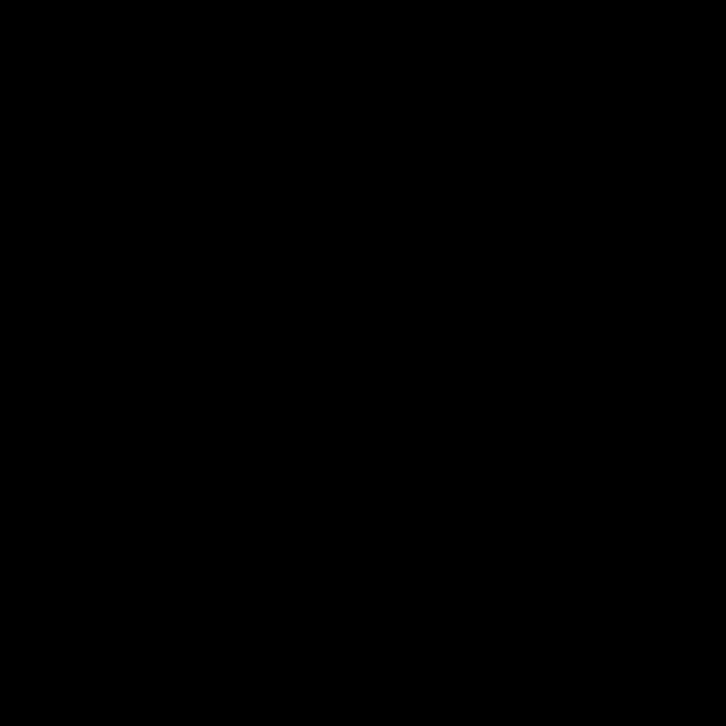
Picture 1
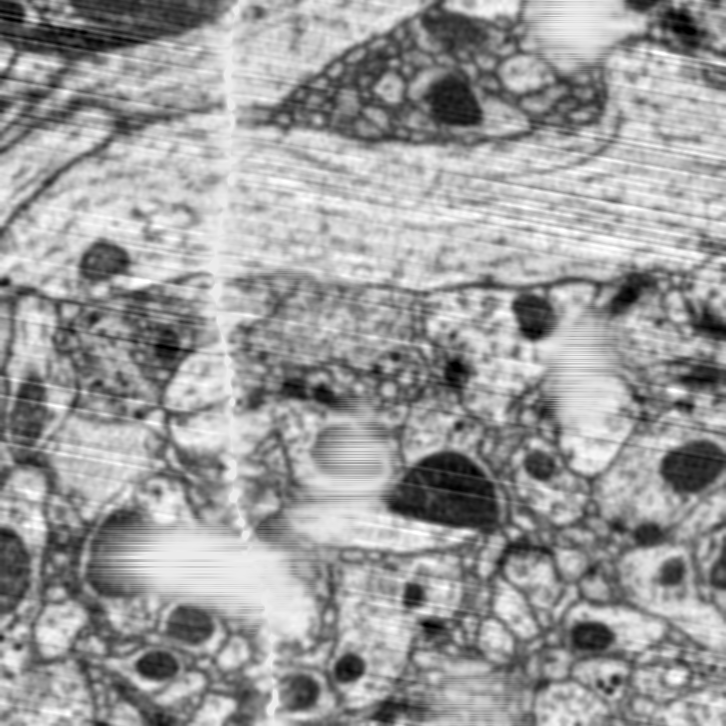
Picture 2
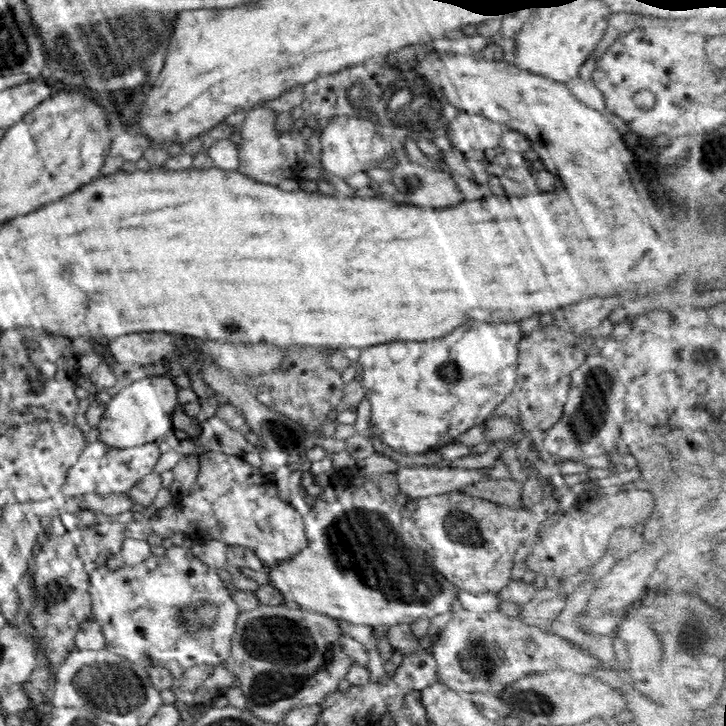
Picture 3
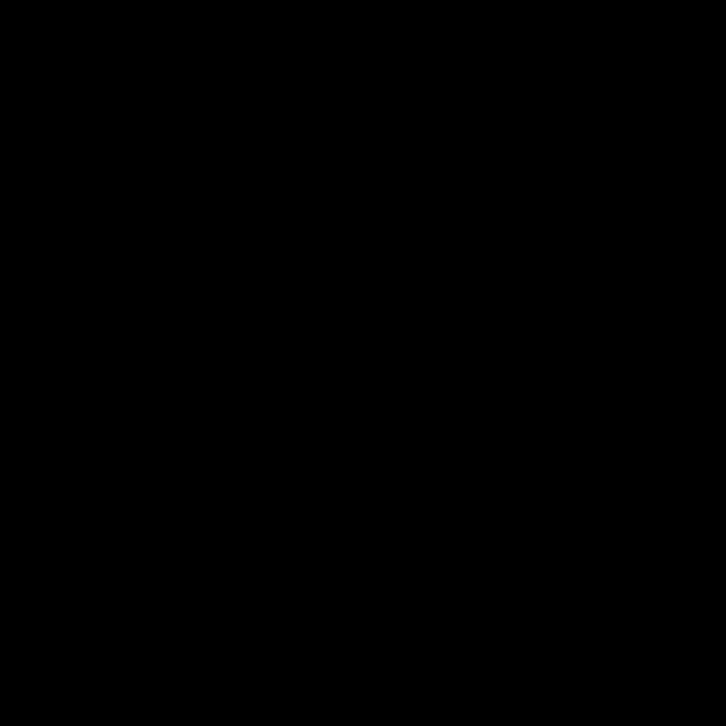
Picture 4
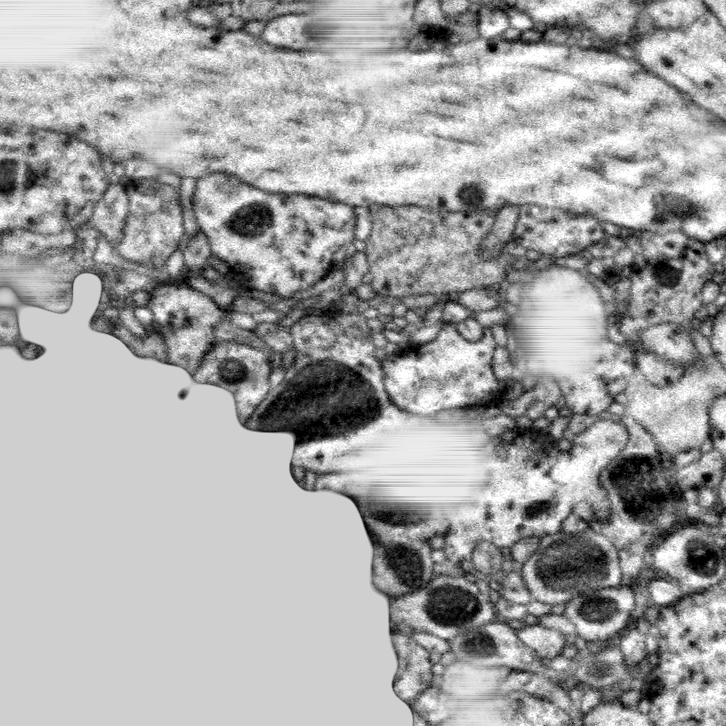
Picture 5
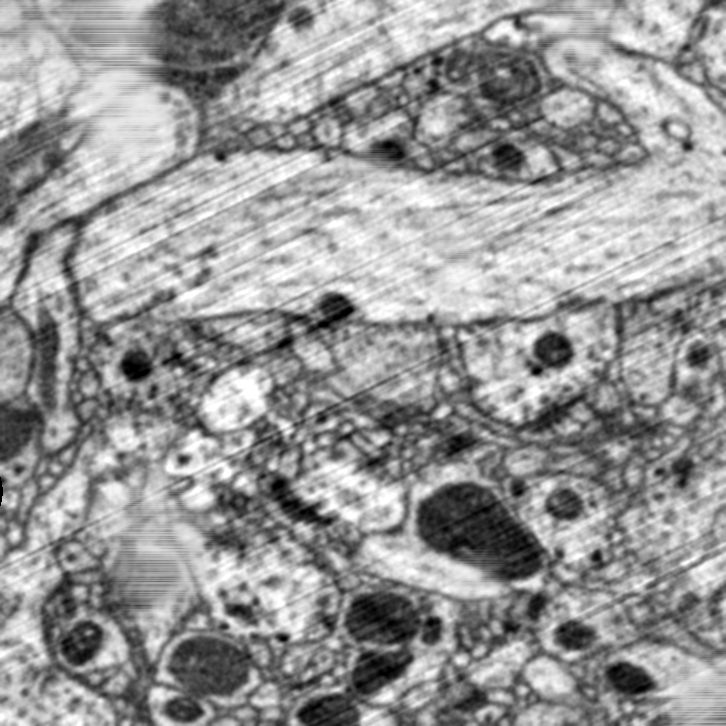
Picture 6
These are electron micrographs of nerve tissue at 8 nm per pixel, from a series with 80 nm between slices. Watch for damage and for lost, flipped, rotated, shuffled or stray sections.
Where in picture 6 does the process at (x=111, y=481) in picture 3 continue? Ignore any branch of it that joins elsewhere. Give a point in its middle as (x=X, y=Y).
(x=208, y=463)

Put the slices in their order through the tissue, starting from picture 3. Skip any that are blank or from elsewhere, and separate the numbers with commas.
3, 6, 5, 2

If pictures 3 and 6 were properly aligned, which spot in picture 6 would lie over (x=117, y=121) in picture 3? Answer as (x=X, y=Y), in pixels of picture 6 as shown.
(x=216, y=101)

